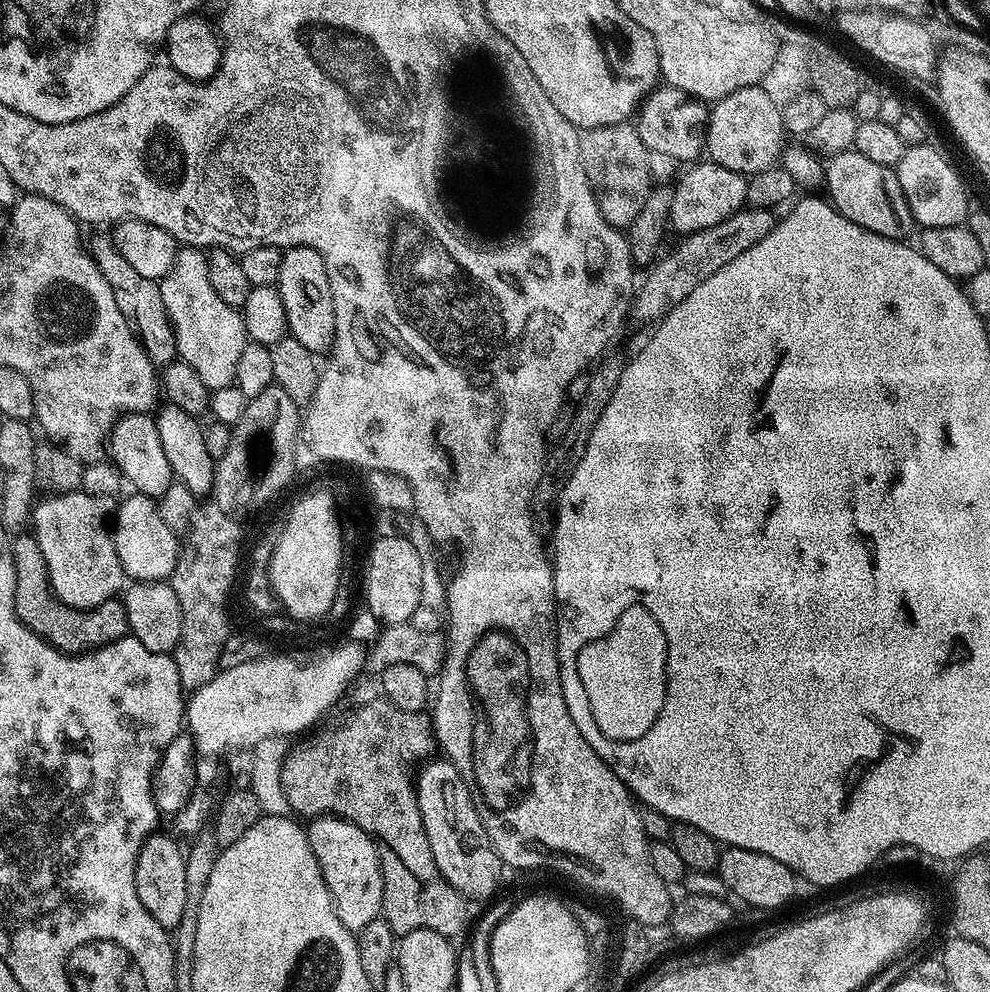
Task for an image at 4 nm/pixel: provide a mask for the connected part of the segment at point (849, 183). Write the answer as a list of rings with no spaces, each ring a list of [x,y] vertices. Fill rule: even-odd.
[[[854,150],[844,151],[833,155],[827,161],[824,188],[832,207],[847,220],[854,222],[854,226],[862,226],[891,240],[903,241],[913,235],[912,211],[893,169],[878,166],[878,162],[873,162],[871,158],[865,158]]]

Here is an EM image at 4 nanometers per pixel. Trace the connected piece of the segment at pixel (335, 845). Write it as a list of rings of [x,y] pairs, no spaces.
[[[318,816],[307,825],[310,850],[318,858],[322,878],[330,890],[334,910],[348,931],[355,934],[366,922],[374,922],[384,907],[384,879],[380,869],[380,856],[374,842],[356,824],[341,816]]]

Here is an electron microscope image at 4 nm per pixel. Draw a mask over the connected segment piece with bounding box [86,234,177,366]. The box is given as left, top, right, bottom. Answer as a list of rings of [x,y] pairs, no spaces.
[[[111,235],[96,236],[86,244],[87,250],[92,256],[94,266],[102,270],[102,278],[110,282],[110,290],[114,290],[114,302],[118,302],[118,310],[122,310],[122,318],[132,327],[137,342],[146,350],[146,354],[157,366],[172,363],[177,359],[176,338],[172,330],[172,323],[168,320],[166,306],[162,302],[159,283],[150,278],[142,278],[142,274],[135,272],[126,263],[126,258],[118,254],[118,250],[112,242]]]

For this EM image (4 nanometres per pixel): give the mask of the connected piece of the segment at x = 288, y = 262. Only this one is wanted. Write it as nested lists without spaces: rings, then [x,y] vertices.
[[[298,246],[284,252],[280,273],[275,282],[280,290],[282,306],[286,306],[286,322],[288,331],[306,350],[314,354],[327,353],[336,337],[334,326],[334,302],[330,282],[326,274],[326,262],[322,262],[322,254],[318,250]]]

